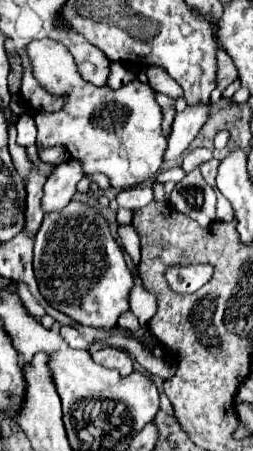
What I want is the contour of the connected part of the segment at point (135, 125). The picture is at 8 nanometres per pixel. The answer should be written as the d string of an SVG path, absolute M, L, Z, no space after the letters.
M34 40L26 46L34 78L50 94L66 96L60 112L36 114L38 148L64 146L76 160L80 160L86 174L102 172L110 178L114 188L138 186L160 170L162 152L166 150L166 136L162 134L162 108L154 100L150 84L134 80L120 90L108 86L94 88L78 74L72 54L54 40Z

